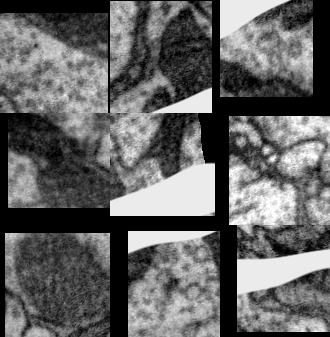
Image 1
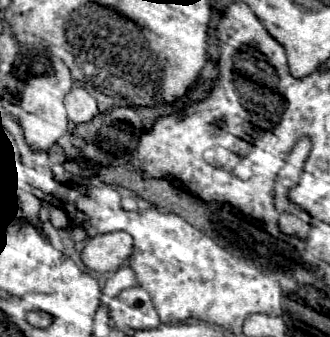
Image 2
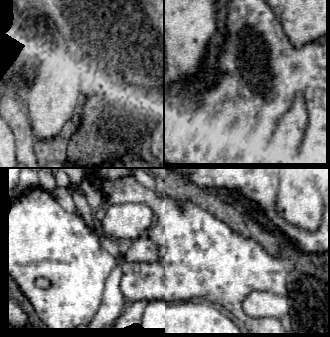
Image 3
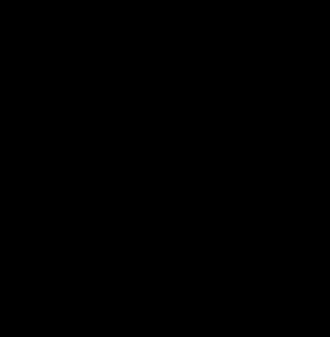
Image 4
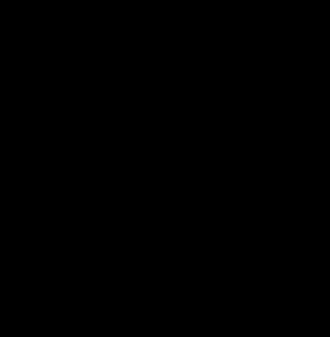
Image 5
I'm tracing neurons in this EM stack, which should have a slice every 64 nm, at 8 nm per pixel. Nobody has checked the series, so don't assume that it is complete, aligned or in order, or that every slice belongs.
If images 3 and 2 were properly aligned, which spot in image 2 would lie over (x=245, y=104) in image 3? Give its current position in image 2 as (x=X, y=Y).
(x=252, y=130)

